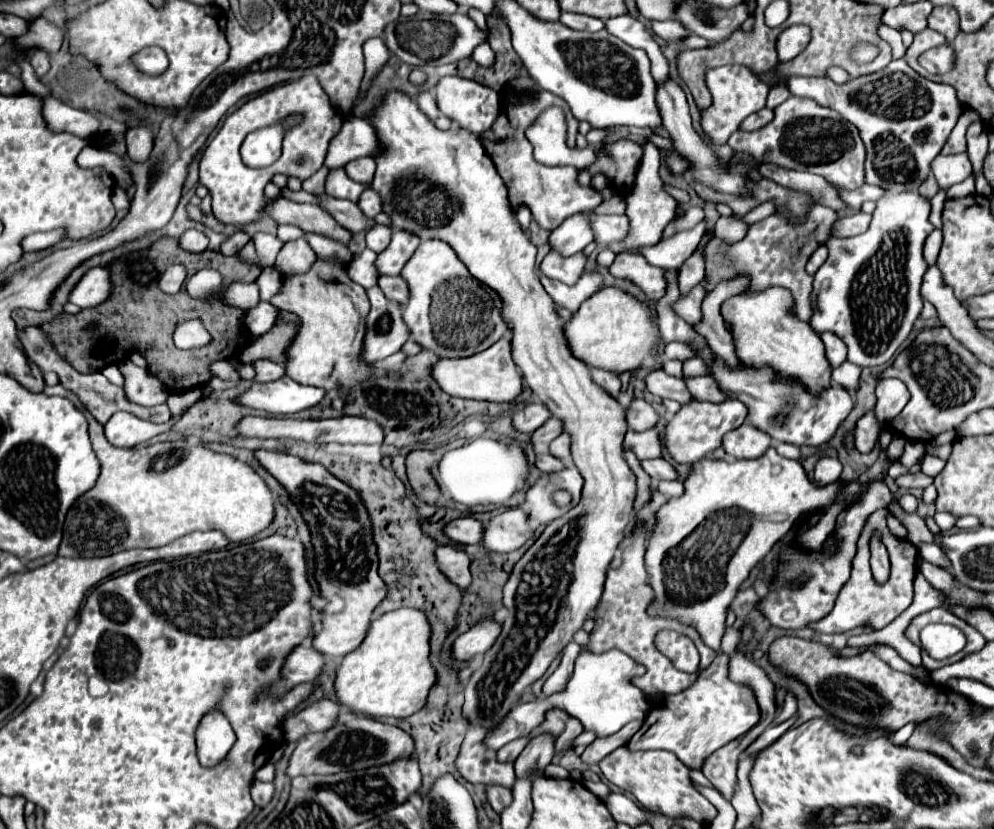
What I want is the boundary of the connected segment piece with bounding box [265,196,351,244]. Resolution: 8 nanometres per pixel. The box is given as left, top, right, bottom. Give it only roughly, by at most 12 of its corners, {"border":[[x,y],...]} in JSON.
{"border":[[279,196],[265,206],[277,224],[347,244],[343,230],[317,204],[297,204]]}

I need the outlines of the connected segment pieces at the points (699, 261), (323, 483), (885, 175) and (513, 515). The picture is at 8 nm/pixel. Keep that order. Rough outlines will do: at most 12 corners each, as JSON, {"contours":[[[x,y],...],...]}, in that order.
{"contours":[[[705,234],[699,248],[679,268],[679,290],[689,292],[705,276]],[[271,474],[311,532],[327,600],[313,648],[341,658],[385,598],[369,518],[337,478]],[[903,58],[791,96],[837,110],[867,148],[867,182],[919,188],[961,114],[953,86]],[[525,510],[497,514],[481,546],[513,552],[531,538]]]}

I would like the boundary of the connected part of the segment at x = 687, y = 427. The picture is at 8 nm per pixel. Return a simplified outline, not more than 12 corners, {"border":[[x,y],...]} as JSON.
{"border":[[737,400],[687,402],[665,424],[677,464],[695,464],[745,422]]}

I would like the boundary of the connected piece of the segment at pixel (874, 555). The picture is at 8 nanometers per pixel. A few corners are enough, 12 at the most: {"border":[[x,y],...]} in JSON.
{"border":[[875,534],[870,566],[877,582],[889,578],[889,552]]}

